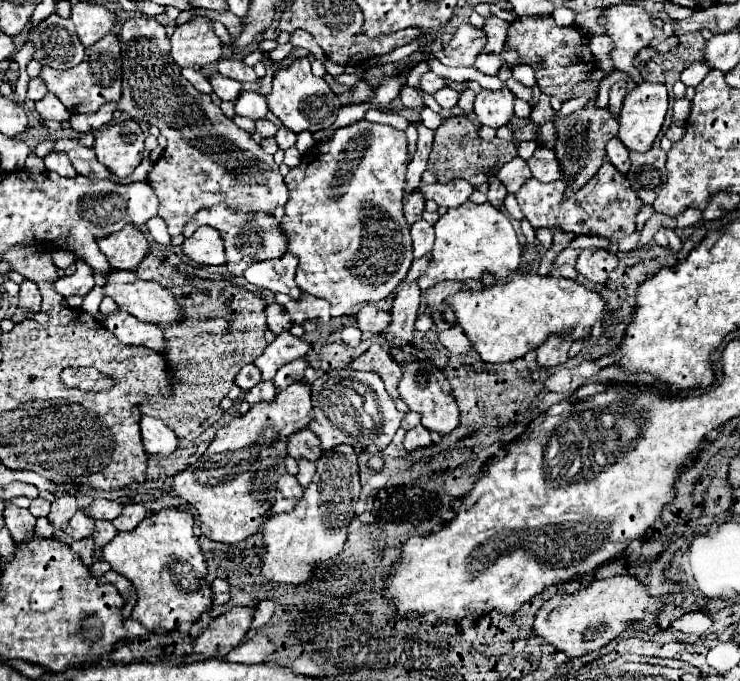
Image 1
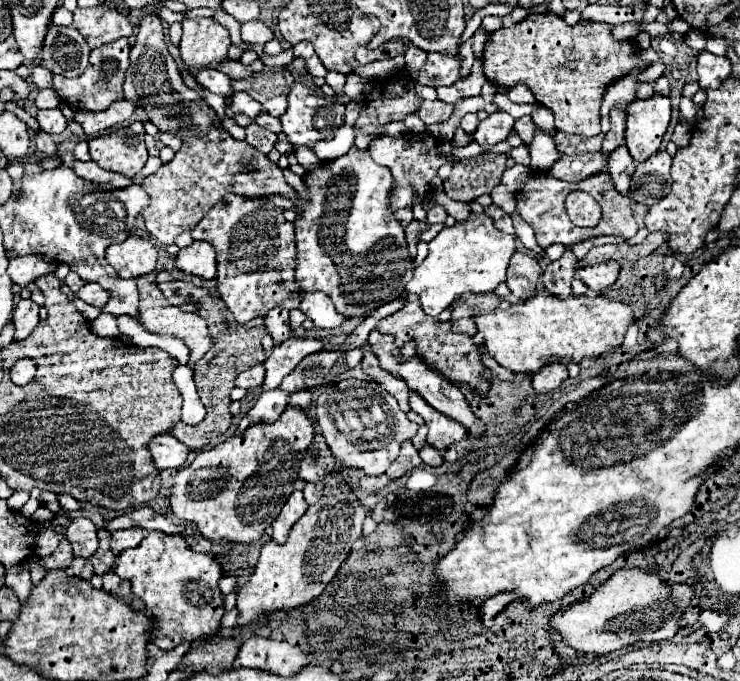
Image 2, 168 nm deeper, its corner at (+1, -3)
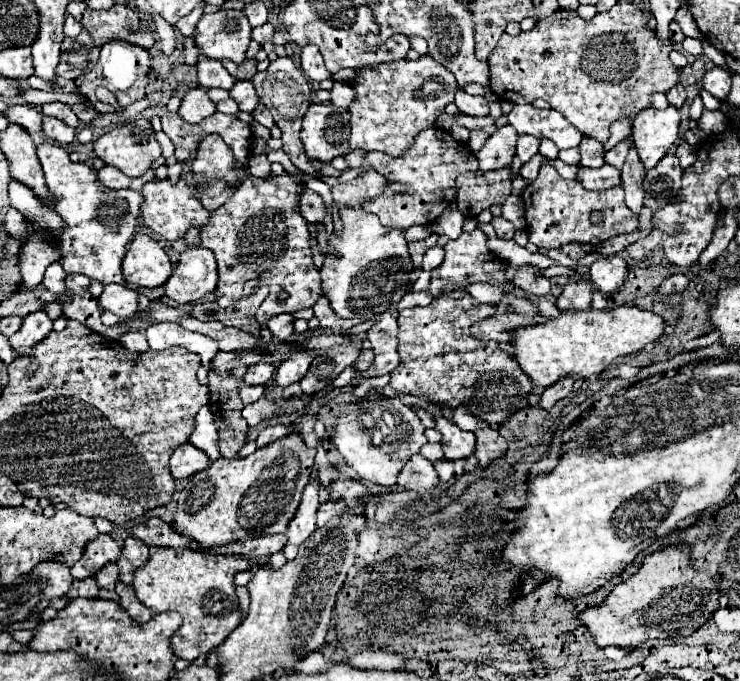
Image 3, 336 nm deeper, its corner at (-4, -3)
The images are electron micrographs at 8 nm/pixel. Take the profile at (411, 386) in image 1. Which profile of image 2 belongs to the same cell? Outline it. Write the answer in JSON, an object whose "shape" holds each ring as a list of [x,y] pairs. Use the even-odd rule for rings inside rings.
{"shape":[[[410,391],[410,409],[416,411],[424,419],[424,423],[428,425],[428,437],[426,439],[432,447],[436,447],[440,451],[444,451],[448,445],[460,441],[468,433],[468,429],[464,425],[456,423],[448,415],[430,407],[416,391]]]}

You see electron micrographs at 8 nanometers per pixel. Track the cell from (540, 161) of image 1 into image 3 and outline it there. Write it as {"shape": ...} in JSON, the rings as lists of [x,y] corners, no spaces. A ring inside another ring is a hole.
{"shape":[[[603,165],[599,169],[589,169],[581,167],[579,169],[579,181],[583,183],[585,189],[595,189],[595,191],[605,191],[621,185],[621,175],[619,169]]]}

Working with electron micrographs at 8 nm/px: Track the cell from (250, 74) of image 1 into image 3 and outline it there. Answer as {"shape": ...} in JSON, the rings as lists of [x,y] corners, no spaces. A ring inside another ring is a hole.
{"shape":[[[245,59],[243,63],[233,63],[233,61],[221,61],[223,67],[233,75],[233,79],[253,79],[257,73],[257,61],[255,59]]]}

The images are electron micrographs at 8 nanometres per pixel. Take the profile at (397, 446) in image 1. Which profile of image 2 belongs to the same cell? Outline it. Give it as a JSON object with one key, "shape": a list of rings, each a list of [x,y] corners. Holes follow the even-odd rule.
{"shape":[[[404,441],[404,443],[402,443],[402,449],[400,449],[400,455],[398,455],[396,461],[388,467],[386,475],[388,475],[390,479],[398,479],[398,477],[406,475],[408,471],[412,471],[412,469],[416,469],[416,467],[420,467],[420,465],[422,465],[422,459],[420,459],[416,447],[412,445],[412,441]]]}

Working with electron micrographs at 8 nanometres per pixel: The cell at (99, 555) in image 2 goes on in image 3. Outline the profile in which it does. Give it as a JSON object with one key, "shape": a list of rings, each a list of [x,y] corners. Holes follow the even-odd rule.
{"shape":[[[111,563],[109,567],[105,567],[105,571],[101,571],[101,575],[95,577],[97,579],[97,587],[99,589],[115,589],[115,583],[119,579],[119,569],[115,563]]]}

